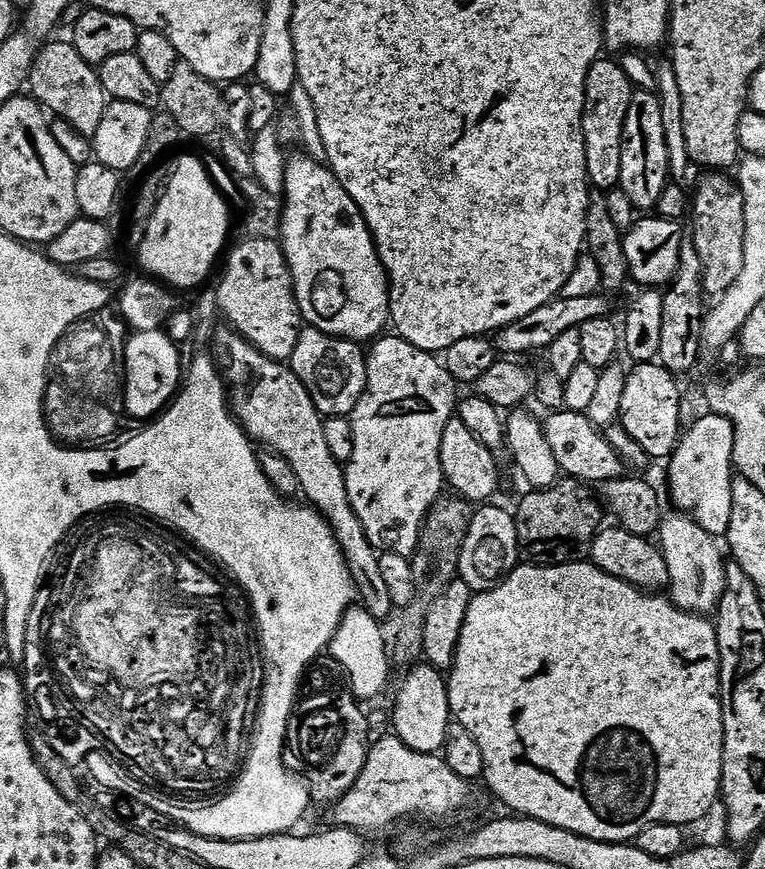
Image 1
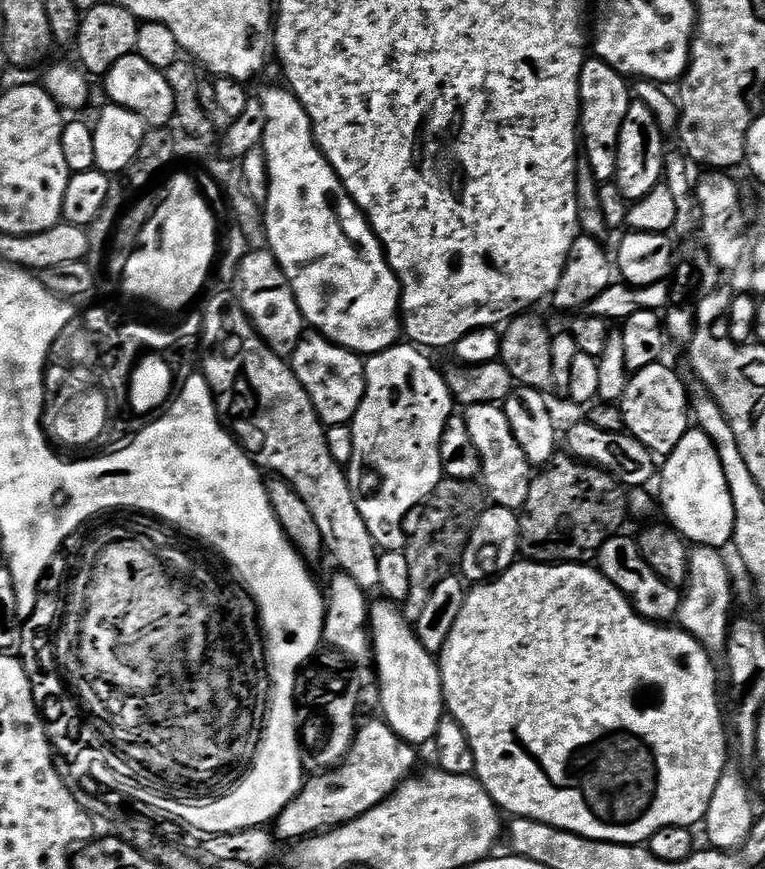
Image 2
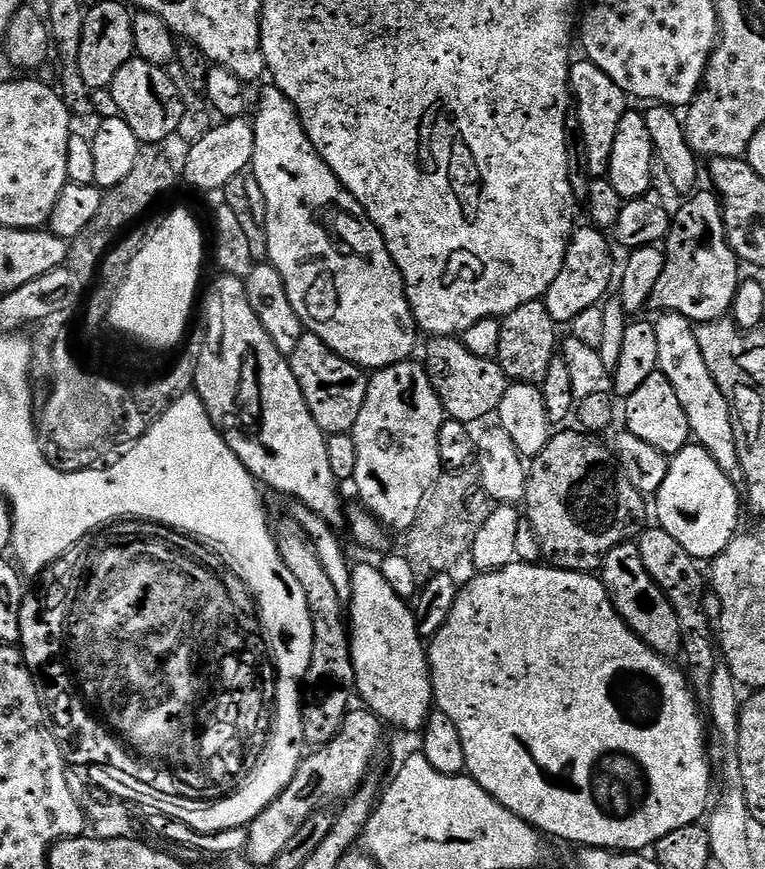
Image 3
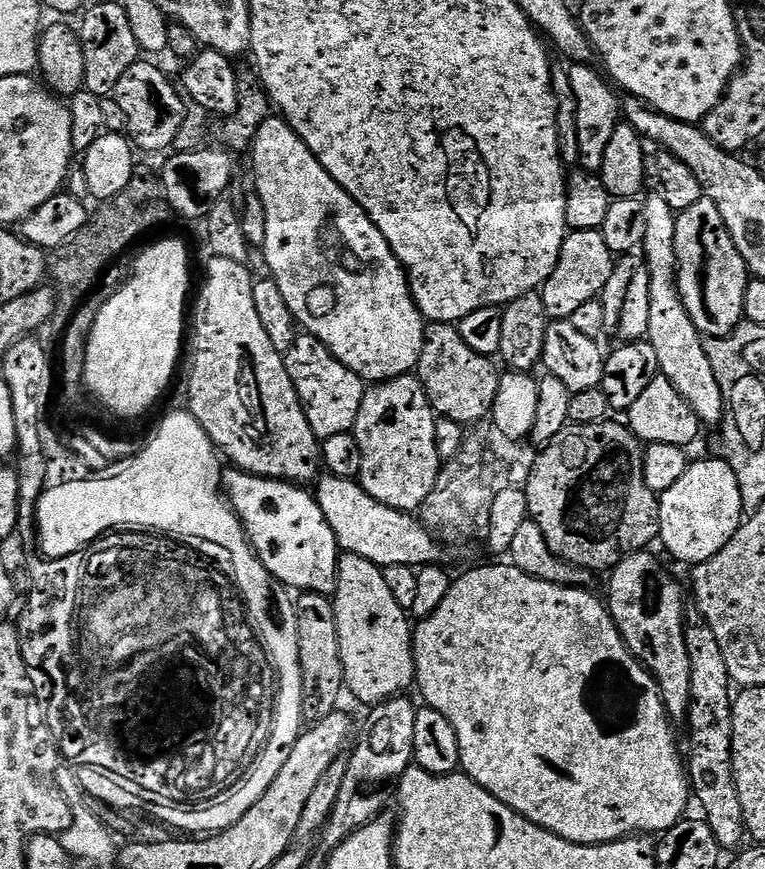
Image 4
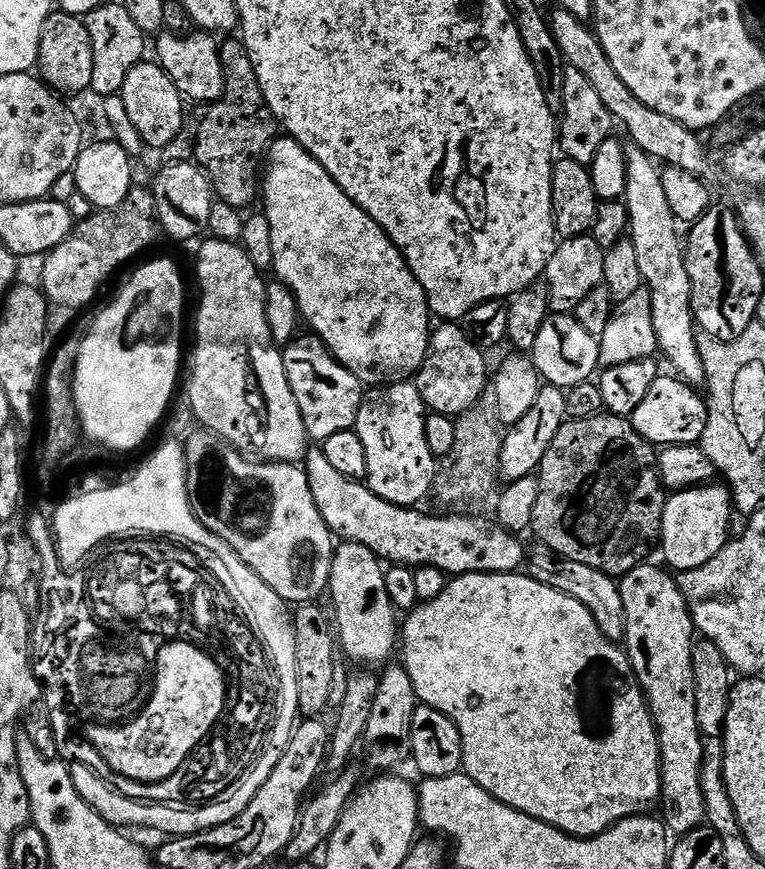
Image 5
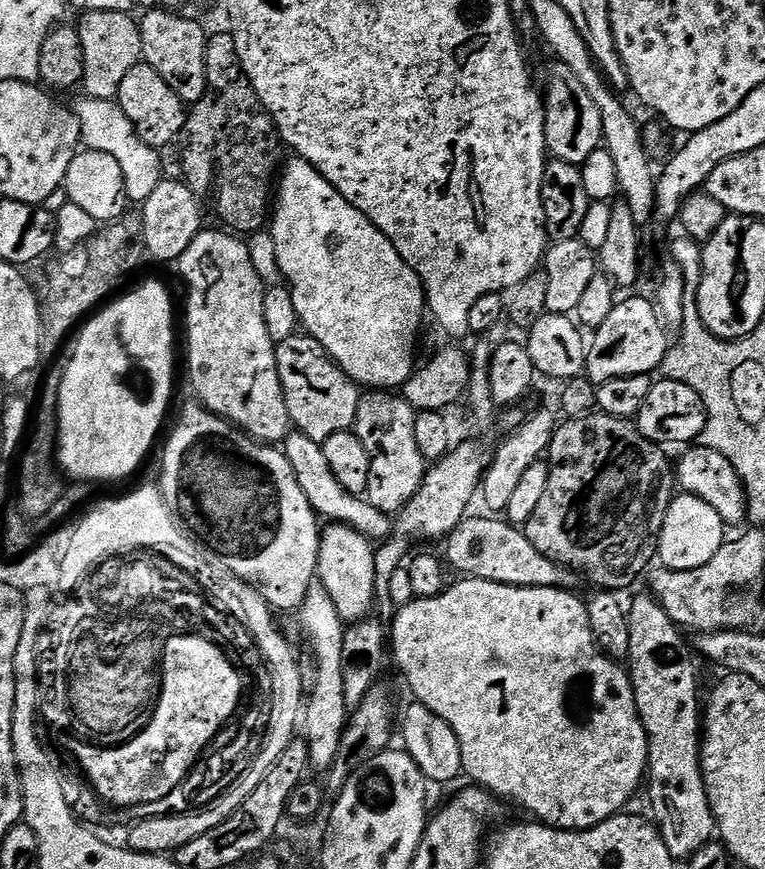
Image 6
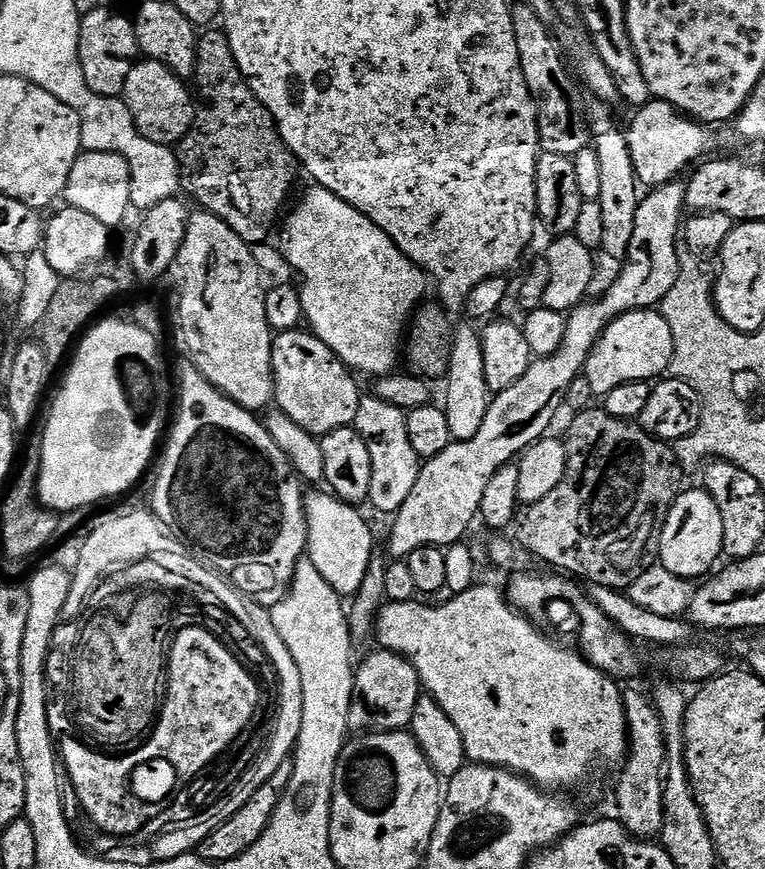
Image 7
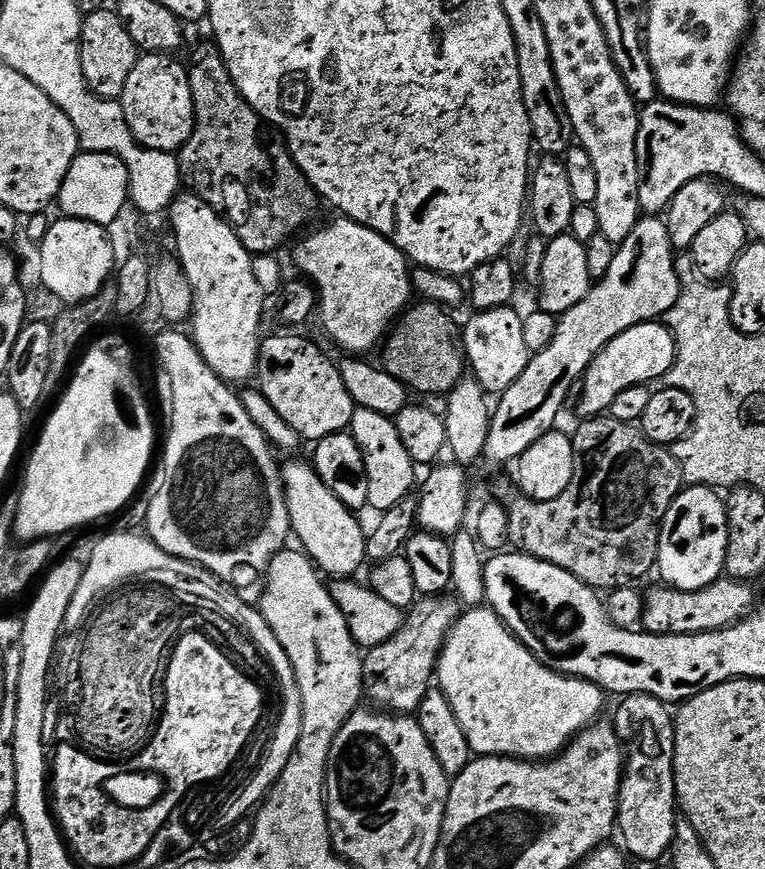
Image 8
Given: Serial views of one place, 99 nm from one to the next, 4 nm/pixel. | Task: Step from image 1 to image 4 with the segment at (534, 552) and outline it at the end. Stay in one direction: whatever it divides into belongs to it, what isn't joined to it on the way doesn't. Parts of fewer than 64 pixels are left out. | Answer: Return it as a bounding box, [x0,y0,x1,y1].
[523,418,660,574]

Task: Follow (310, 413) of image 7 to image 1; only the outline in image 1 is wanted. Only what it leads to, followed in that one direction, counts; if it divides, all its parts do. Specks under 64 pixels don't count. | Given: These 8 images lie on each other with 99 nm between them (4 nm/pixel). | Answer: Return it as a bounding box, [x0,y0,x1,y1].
[290,326,368,417]

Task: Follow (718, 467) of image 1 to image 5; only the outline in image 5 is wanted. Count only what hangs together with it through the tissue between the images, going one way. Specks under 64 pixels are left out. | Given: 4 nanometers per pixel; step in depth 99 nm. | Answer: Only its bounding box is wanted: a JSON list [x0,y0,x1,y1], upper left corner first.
[658,482,734,573]

